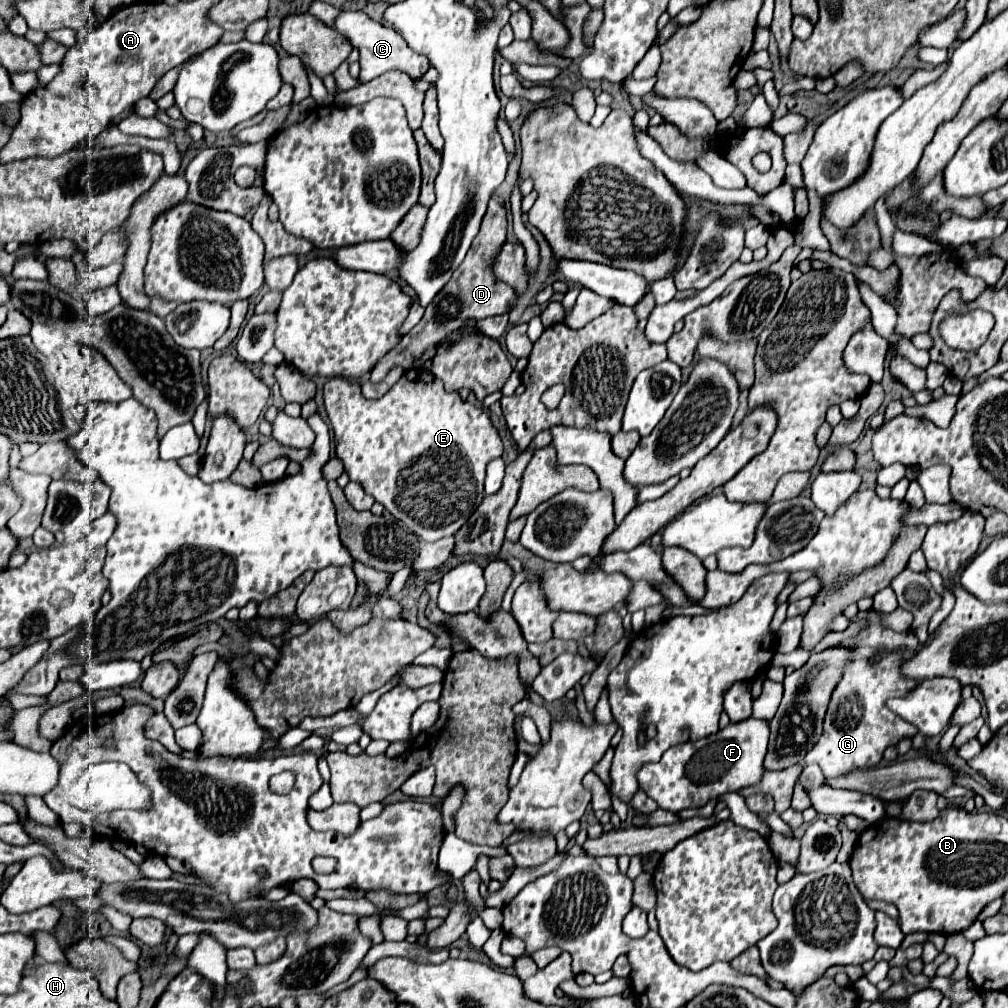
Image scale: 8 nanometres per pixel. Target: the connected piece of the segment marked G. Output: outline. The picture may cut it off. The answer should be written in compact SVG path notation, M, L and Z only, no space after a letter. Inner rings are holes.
M875 610L859 612L849 620L849 624L861 620L865 620L861 632L841 642L843 648L851 648L851 656L845 664L839 684L835 686L835 692L831 694L823 720L823 734L813 750L805 756L805 764L819 764L825 778L841 776L859 768L873 768L883 758L887 746L917 734L917 728L907 720L901 720L895 712L887 710L885 702L895 696L905 696L911 688L915 688L915 684L919 684L919 680L911 680L901 674L901 664L917 654L919 640L911 630L895 632L883 626ZM881 652L885 652L885 656L881 656L877 662L871 662L873 656Z

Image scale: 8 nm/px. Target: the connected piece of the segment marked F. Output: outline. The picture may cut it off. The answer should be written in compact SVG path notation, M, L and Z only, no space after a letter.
M743 720L729 724L697 742L677 744L669 748L661 762L643 764L637 772L639 790L653 798L661 810L679 812L683 808L705 806L711 798L723 796L727 792L737 792L745 786L753 786L763 776L763 758L767 754L769 724L765 720Z

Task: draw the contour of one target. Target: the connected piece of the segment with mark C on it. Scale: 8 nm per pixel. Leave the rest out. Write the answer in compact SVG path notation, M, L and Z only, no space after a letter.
M341 12L335 26L337 32L341 32L343 36L347 36L353 44L353 48L357 48L361 52L361 72L357 76L357 80L361 84L389 72L389 70L403 70L407 72L413 80L421 80L421 76L429 70L429 60L421 54L417 54L415 50L409 48L409 44L393 30L393 28L385 28L379 22L371 20L369 16L365 16L363 12Z

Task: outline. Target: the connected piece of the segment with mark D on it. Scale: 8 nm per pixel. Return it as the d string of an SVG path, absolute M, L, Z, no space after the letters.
M493 194L489 200L489 206L487 206L487 216L483 216L479 236L475 236L465 260L453 272L451 280L443 286L443 290L435 296L435 300L431 300L431 304L425 308L421 322L407 336L403 336L401 342L395 348L391 348L391 352L387 356L383 356L383 360L379 360L379 364L375 364L375 370L371 370L371 382L381 382L393 366L401 366L405 370L413 368L413 362L429 346L433 346L433 344L445 340L447 336L451 336L453 332L461 330L465 322L505 314L511 308L511 304L515 300L513 288L509 288L507 284L503 284L489 272L489 270L493 270L495 256L499 254L499 248L505 244L505 238L507 238L505 206L503 206L503 200L497 198L497 194Z

